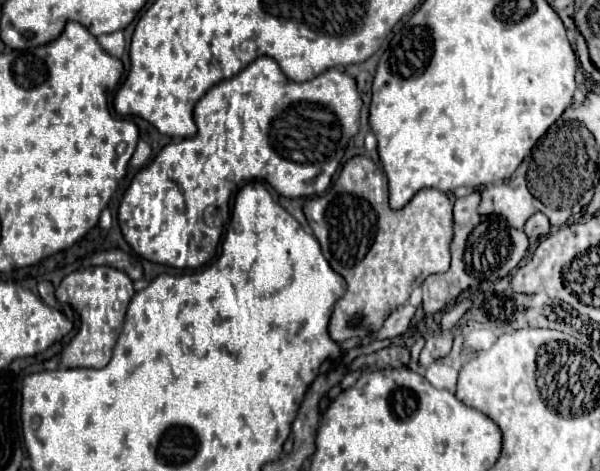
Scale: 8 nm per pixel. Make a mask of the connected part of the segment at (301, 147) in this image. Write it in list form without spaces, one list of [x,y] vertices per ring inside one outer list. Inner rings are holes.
[[[257,58],[245,70],[235,74],[235,78],[209,88],[195,104],[193,114],[199,130],[193,138],[181,140],[179,144],[167,144],[153,162],[135,174],[117,214],[123,238],[145,260],[185,271],[205,266],[216,255],[223,226],[207,226],[201,216],[203,210],[211,204],[219,210],[227,210],[227,198],[231,198],[231,192],[239,184],[255,178],[267,182],[287,198],[313,196],[315,176],[323,172],[323,168],[333,176],[339,168],[347,142],[359,130],[360,110],[361,98],[355,80],[345,72],[329,68],[317,78],[297,84],[285,78],[273,58]]]

